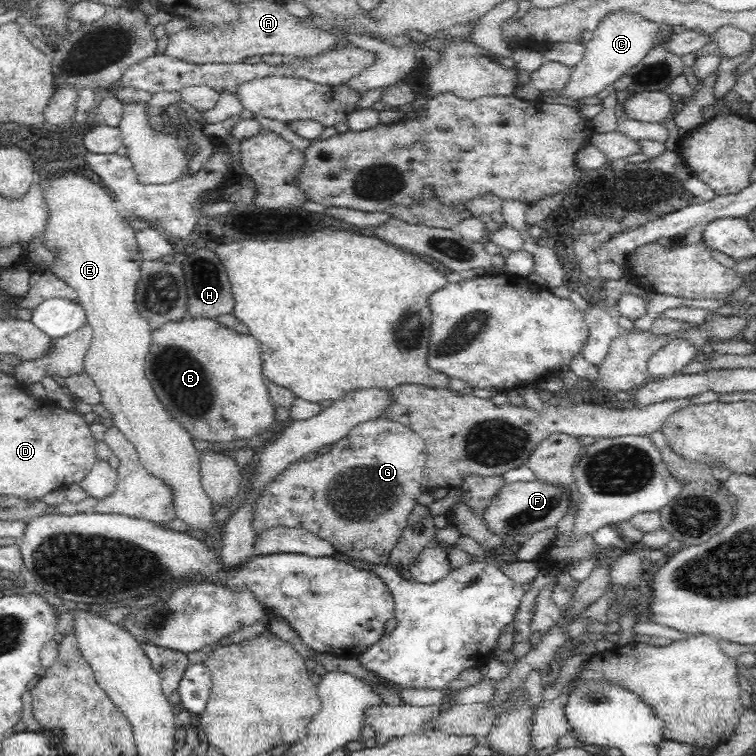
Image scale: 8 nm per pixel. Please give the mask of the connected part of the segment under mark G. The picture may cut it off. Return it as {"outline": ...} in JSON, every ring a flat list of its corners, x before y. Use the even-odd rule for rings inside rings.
{"outline":[[380,417,356,424,322,456,310,461,290,463,280,476,262,493,254,516,255,532,270,526,294,526,309,530,327,540,337,554,349,554,368,562,391,564,390,553,400,530,406,526,410,512,417,506,423,488,421,478,426,466,424,440,408,425]]}

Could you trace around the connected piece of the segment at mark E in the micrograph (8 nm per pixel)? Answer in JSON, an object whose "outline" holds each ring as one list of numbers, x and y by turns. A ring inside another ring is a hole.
{"outline":[[70,173,59,179,52,179,50,190,51,215,44,228,48,241,59,241,67,247,67,254,51,268,51,272,67,282,79,296,81,307,85,310,87,322,93,328,93,337,88,344,82,362,83,372,96,384,100,391,101,404,110,413,113,426,128,438,135,447,137,458,148,474,156,477,168,487,172,501,173,519,182,522,188,530,204,536,210,542,222,540,222,524,216,518,216,504,210,493,202,485,198,470,198,450,188,429,164,407,145,372,145,356,148,354,151,331,148,322,134,305,134,286,140,276,140,262,143,260,134,239,134,229,120,223,120,208,105,189,80,175]]}

